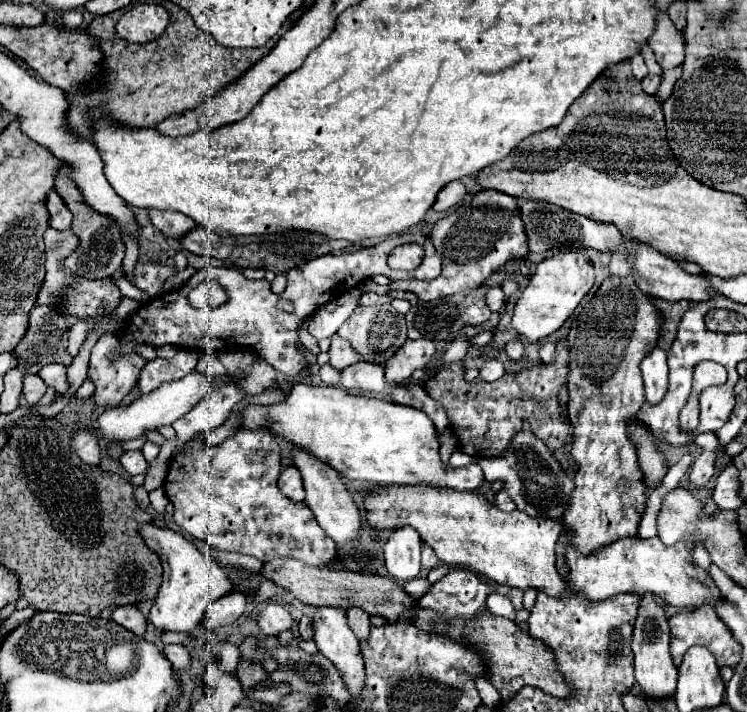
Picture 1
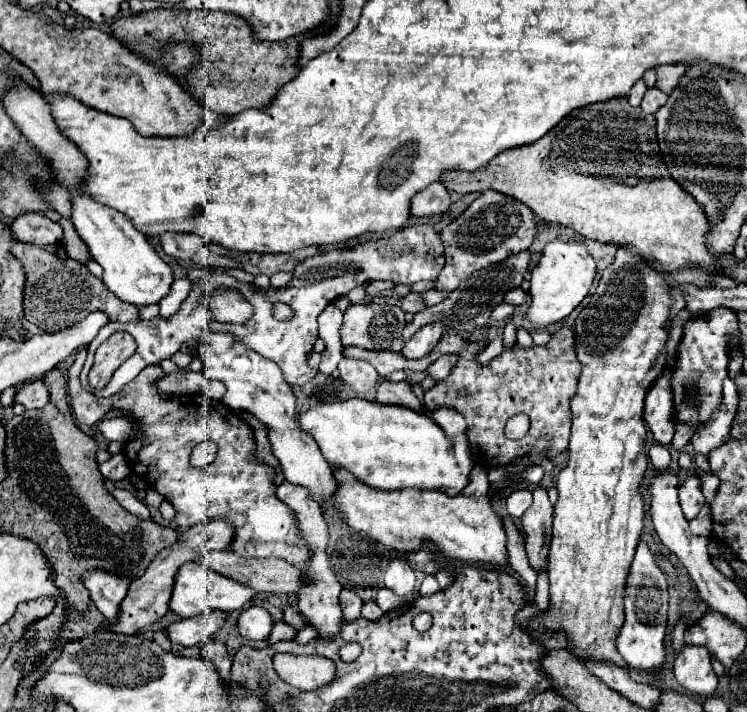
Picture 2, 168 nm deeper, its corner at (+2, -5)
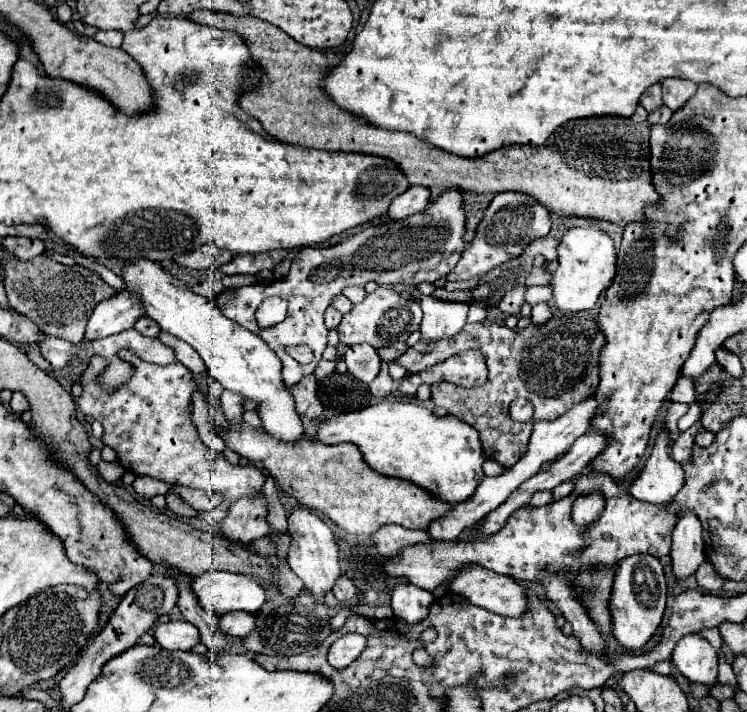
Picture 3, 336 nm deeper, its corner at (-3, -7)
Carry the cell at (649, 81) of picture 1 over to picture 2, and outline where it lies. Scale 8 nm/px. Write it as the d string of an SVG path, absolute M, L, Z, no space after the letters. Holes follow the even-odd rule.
M657 86L647 88L647 92L643 96L643 102L641 102L641 110L649 112L649 114L655 114L661 108L663 102L667 102L667 94L665 92L659 92Z

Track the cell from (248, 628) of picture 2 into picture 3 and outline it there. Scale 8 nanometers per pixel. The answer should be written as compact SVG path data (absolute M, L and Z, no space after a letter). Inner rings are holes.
M228 612L220 616L220 630L234 638L244 638L256 628L256 616L248 612Z

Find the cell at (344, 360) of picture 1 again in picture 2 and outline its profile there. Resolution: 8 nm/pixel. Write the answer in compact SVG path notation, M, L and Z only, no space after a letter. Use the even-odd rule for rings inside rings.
M561 328L553 334L551 342L547 346L533 346L533 348L521 348L513 346L509 350L503 350L497 358L493 358L487 366L479 366L475 362L475 356L479 354L483 342L479 344L467 344L459 334L447 332L435 350L427 354L421 360L405 360L399 352L383 350L383 352L371 352L363 348L349 346L343 350L345 358L355 360L367 360L375 366L379 376L387 378L389 374L397 370L415 370L415 368L427 368L431 362L437 360L441 354L459 354L461 360L451 370L451 376L447 380L439 380L437 386L429 388L425 394L425 408L437 410L443 406L451 406L457 412L461 412L467 420L467 438L471 444L471 456L473 462L481 468L497 468L507 466L513 460L527 456L535 448L535 440L547 438L551 448L549 456L555 458L561 452L567 450L569 434L571 434L571 410L569 400L577 390L577 378L581 372L581 364L575 358L575 340L571 328ZM551 346L551 356L549 356ZM515 414L527 414L531 418L531 430L529 436L521 440L509 440L505 436L505 424Z

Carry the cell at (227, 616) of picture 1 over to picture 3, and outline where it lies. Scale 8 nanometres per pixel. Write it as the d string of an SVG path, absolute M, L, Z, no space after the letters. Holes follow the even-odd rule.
M170 620L166 624L156 624L154 638L164 650L192 650L200 640L200 632L186 620Z

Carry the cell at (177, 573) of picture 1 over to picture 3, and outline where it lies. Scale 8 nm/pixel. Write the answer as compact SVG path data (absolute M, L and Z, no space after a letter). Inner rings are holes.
M210 570L202 576L196 576L192 590L200 604L218 616L234 610L254 614L266 602L266 590L262 588L260 580L222 570Z

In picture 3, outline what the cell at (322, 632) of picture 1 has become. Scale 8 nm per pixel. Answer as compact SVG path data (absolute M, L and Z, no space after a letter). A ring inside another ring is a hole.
M296 506L288 518L288 536L290 536L290 548L288 548L290 568L298 574L298 578L302 578L306 590L314 598L324 598L326 590L330 590L340 576L338 544L334 540L330 526L308 508Z

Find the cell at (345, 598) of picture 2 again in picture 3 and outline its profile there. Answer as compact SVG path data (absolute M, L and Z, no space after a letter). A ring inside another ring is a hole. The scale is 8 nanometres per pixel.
M340 576L340 582L336 582L336 588L332 588L334 596L340 600L340 602L348 602L352 598L358 596L358 590L356 586L352 584L352 580L348 580L346 576Z

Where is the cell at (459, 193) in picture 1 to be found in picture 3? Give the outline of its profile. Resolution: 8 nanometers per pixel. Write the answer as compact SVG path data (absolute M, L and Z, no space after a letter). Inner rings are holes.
M410 186L404 194L396 196L390 204L390 210L384 218L396 218L396 220L402 220L406 218L408 214L416 214L420 210L424 210L430 202L430 190L424 188L424 186Z

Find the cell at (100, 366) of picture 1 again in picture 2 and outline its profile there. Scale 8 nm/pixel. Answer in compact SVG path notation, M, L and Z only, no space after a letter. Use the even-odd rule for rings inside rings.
M79 350L75 362L67 370L71 408L77 422L93 426L111 408L123 408L137 418L137 422L141 424L141 434L135 440L127 442L125 456L129 460L131 470L173 504L173 522L177 526L191 528L213 518L225 518L235 528L235 536L227 548L229 552L235 552L237 556L247 560L273 556L283 558L297 568L307 566L307 560L311 560L311 550L297 534L295 514L275 496L275 469L257 458L253 428L245 420L237 418L235 412L227 410L223 402L211 400L207 396L203 400L201 396L193 394L183 396L183 402L169 402L169 396L153 388L153 382L163 376L163 370L159 366L143 368L143 372L139 372L139 376L115 396L95 398L79 382L79 372L83 370L85 356L87 350ZM207 438L211 438L219 446L217 456L211 466L203 470L193 468L189 464L189 454L199 442L205 442ZM271 502L275 502L273 514L277 518L277 526L273 528L273 532Z

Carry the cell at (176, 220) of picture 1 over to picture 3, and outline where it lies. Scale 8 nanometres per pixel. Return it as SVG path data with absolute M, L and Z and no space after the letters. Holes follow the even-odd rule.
M204 244L188 254L180 254L174 260L180 266L186 268L196 268L196 270L208 270L208 268L218 268L222 264L228 264L234 258L234 254L230 250L222 250L216 248L214 244Z

